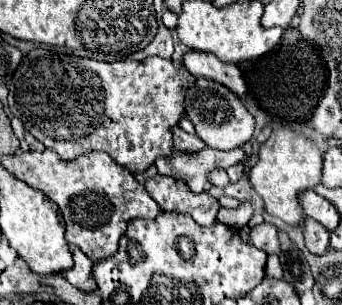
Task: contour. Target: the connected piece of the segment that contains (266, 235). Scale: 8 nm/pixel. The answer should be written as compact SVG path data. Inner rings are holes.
M262 223L256 225L250 231L250 243L266 253L280 253L280 245L278 245L278 231L274 225L270 223Z

